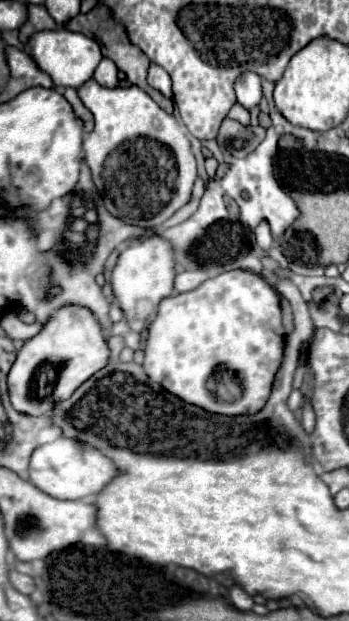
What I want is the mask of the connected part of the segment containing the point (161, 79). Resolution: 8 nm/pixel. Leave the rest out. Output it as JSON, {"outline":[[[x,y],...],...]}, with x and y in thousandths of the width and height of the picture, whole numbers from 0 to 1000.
{"outline":[[[447,101],[430,105],[430,111],[424,111],[424,134],[441,143],[464,147],[476,156],[493,159],[493,134],[487,134],[487,124],[481,124],[481,118],[458,105],[447,105]]]}

